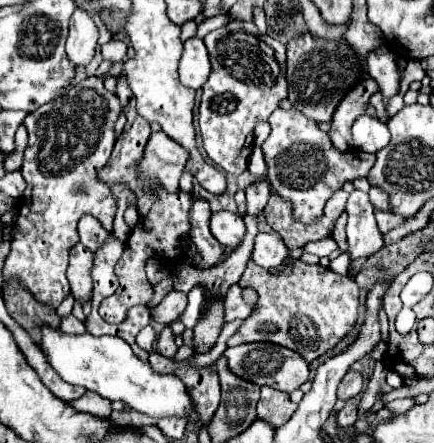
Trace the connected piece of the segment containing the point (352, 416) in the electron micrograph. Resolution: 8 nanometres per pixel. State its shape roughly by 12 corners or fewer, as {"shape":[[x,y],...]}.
{"shape":[[345,403],[337,411],[337,423],[341,427],[357,421],[357,407]]}

